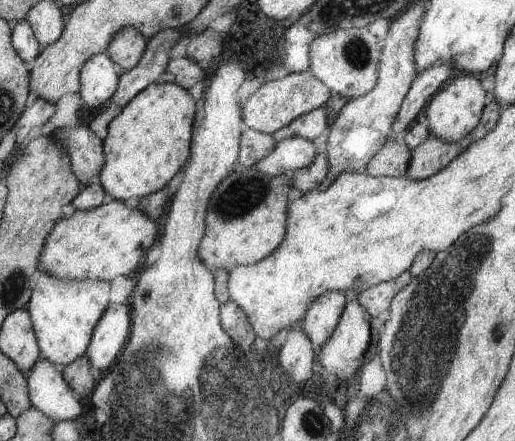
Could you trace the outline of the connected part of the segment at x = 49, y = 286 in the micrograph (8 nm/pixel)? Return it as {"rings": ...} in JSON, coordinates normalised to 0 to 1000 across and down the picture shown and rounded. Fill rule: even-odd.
{"rings":[[[83,612],[64,626],[64,637],[66,662],[49,698],[62,717],[82,812],[118,834],[173,794],[183,744],[212,694],[212,639],[120,633]]]}

